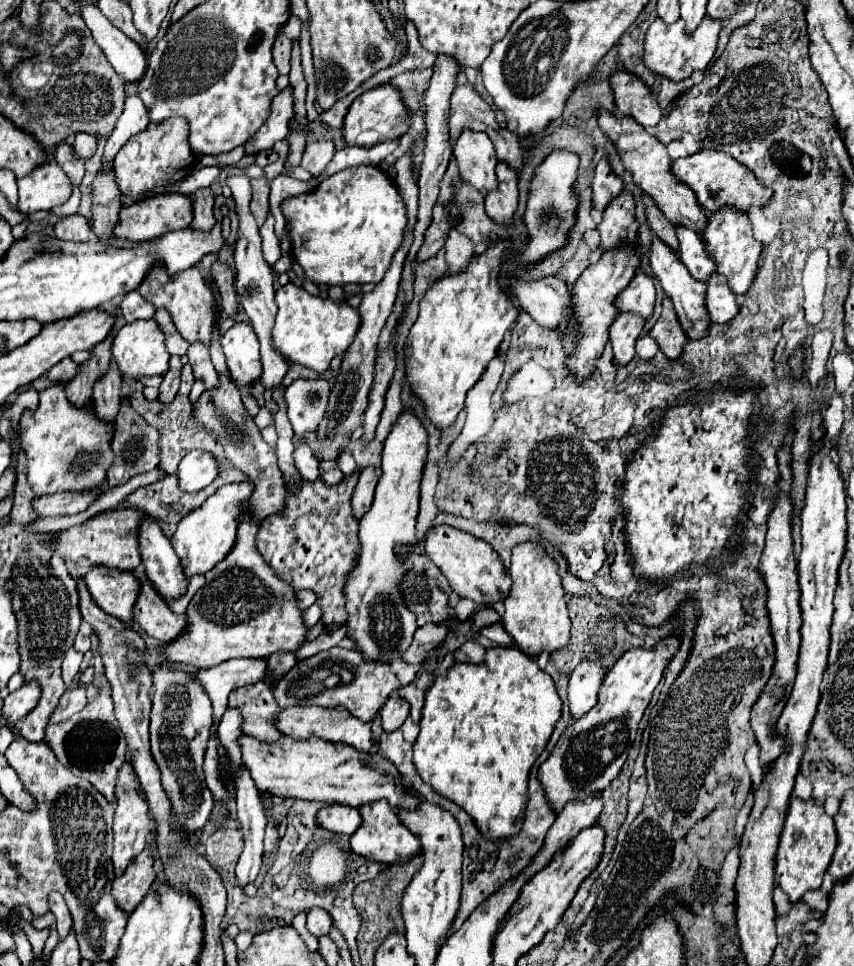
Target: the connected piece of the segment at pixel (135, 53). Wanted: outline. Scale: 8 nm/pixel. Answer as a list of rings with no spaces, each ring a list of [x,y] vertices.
[[[86,4],[80,15],[91,32],[95,32],[95,42],[103,48],[109,64],[129,82],[139,82],[145,74],[145,52],[139,44],[131,42],[121,30],[117,30],[95,4]]]

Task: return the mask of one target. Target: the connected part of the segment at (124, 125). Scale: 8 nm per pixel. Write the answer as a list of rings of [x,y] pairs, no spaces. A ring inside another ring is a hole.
[[[129,96],[125,100],[125,108],[123,108],[123,114],[119,116],[117,124],[115,124],[115,130],[113,134],[107,138],[107,146],[105,146],[105,158],[109,160],[109,164],[113,162],[115,154],[119,152],[119,146],[123,146],[123,142],[129,138],[129,136],[135,136],[139,134],[139,130],[145,130],[147,128],[147,112],[145,112],[145,106],[143,102],[139,102],[139,96]]]

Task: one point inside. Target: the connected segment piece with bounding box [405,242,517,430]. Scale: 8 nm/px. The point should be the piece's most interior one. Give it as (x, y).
(462, 319)

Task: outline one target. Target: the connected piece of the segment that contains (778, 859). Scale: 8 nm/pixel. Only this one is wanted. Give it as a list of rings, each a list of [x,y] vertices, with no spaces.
[[[791,796],[779,850],[775,856],[775,876],[779,888],[789,896],[791,902],[799,902],[807,890],[815,890],[821,886],[823,874],[835,850],[835,842],[837,842],[837,834],[833,826],[833,818],[827,816],[823,804],[817,804],[815,800],[801,800]]]

